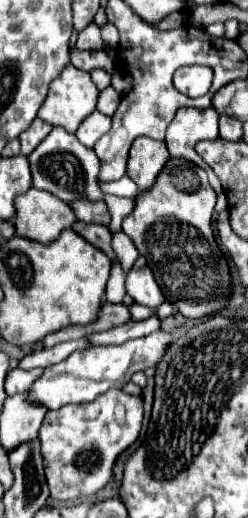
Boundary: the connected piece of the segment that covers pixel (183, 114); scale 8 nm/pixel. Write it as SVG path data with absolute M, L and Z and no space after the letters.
M181 107L167 127L165 143L171 153L171 157L187 159L202 168L208 175L211 187L217 193L223 193L223 187L213 170L195 151L195 143L201 139L217 139L217 119L219 113L215 109L193 109L193 107Z

